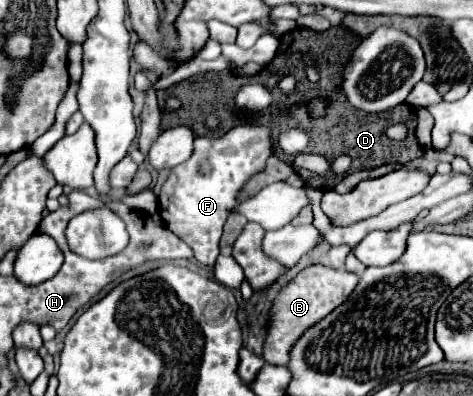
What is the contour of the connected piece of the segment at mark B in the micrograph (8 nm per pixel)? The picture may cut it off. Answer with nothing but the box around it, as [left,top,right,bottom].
[264,265,360,365]

